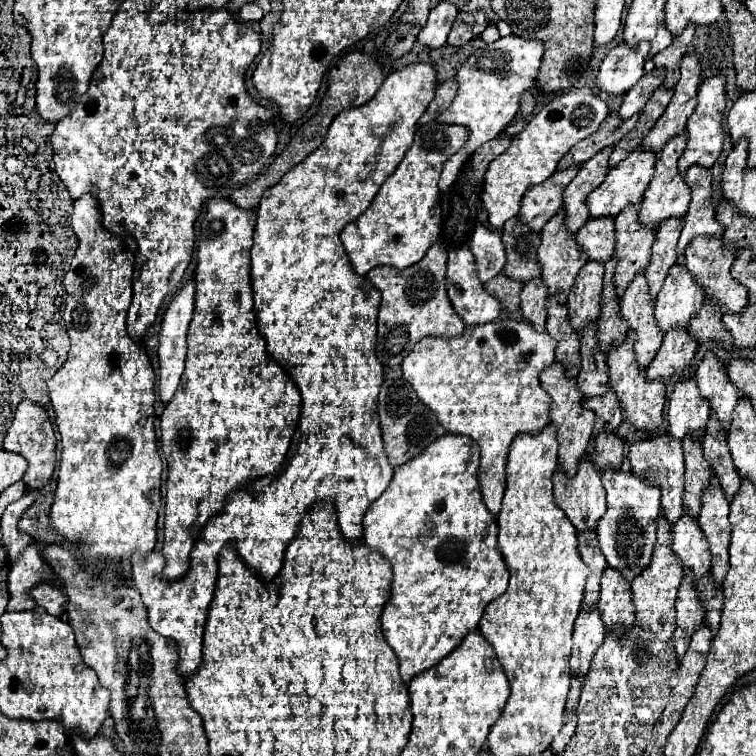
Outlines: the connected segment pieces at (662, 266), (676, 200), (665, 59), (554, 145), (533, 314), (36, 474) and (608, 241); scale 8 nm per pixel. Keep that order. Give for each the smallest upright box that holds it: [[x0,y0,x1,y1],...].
[[644,221,680,299],[638,133,690,229],[652,25,694,87],[482,89,608,229],[520,279,546,329],[4,401,56,489],[576,219,614,263]]

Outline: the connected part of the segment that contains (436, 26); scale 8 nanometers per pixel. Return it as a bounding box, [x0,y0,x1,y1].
[418,1,458,49]

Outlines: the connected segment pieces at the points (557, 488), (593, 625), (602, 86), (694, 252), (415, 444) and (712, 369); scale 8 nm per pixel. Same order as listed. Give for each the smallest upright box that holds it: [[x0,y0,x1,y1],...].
[[554,459,606,531],[570,609,606,679],[596,45,648,97],[684,237,748,313],[378,375,442,467],[696,351,740,431]]

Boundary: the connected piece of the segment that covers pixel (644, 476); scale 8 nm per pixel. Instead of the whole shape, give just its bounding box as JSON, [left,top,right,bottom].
[628,435,684,525]

